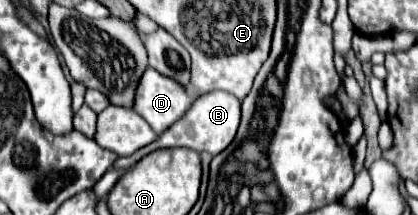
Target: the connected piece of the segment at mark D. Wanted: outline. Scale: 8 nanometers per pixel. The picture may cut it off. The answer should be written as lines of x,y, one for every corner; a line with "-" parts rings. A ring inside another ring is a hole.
149,67
139,81
133,109
157,135
161,135
177,123
191,105
193,97
183,85
177,85
171,77
165,77

